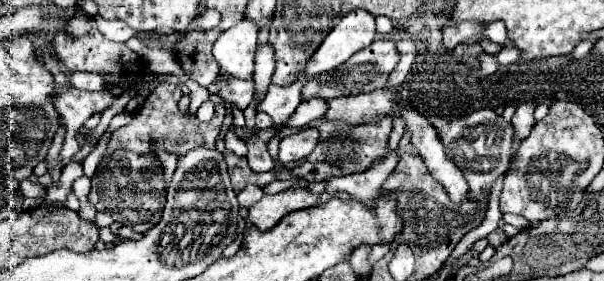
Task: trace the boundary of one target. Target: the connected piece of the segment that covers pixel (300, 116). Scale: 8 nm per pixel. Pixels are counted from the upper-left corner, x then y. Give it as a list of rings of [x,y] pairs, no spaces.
[[[313,98],[313,100],[307,100],[307,102],[301,102],[293,114],[291,120],[287,120],[287,126],[295,126],[295,128],[303,128],[307,126],[311,120],[317,120],[317,118],[323,118],[325,112],[327,112],[327,100],[321,100],[321,98]]]

